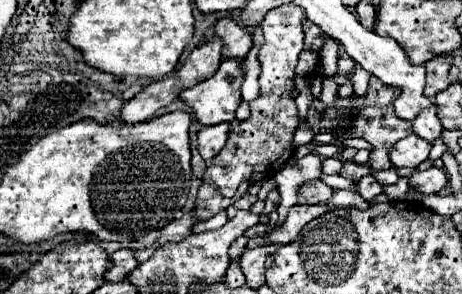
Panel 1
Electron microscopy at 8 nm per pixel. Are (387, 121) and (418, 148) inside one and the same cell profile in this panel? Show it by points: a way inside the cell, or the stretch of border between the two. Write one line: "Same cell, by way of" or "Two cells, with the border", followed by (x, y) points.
Two cells, with the border (392, 167), (392, 162), (389, 160), (389, 150), (395, 142), (410, 136), (412, 133)

